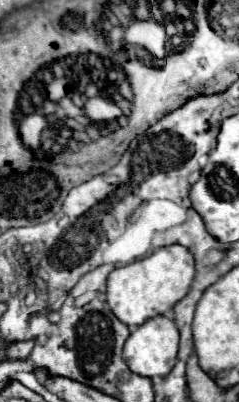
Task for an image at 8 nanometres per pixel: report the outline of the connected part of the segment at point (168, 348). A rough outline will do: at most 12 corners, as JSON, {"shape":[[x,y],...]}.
{"shape":[[157,315],[135,327],[123,359],[141,377],[167,377],[177,325]]}

